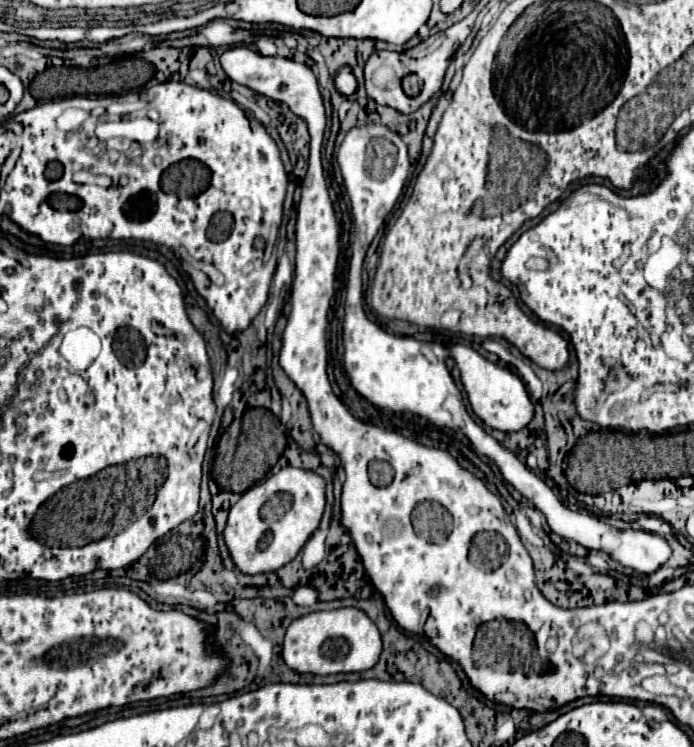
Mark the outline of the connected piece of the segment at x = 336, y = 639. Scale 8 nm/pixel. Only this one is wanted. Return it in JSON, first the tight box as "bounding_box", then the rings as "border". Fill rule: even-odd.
{"bounding_box":[282,608,382,676],"border":[[[338,608],[312,612],[294,620],[284,636],[282,658],[288,668],[300,674],[328,676],[338,672],[370,670],[382,652],[382,640],[376,624],[356,608]]]}

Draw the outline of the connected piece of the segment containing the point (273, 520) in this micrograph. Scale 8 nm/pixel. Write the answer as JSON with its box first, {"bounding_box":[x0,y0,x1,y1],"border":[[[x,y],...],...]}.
{"bounding_box":[224,466,326,574],"border":[[[286,466],[274,476],[254,484],[230,508],[224,526],[224,542],[234,566],[242,574],[276,572],[296,558],[300,548],[318,528],[326,504],[324,480],[302,468]]]}

